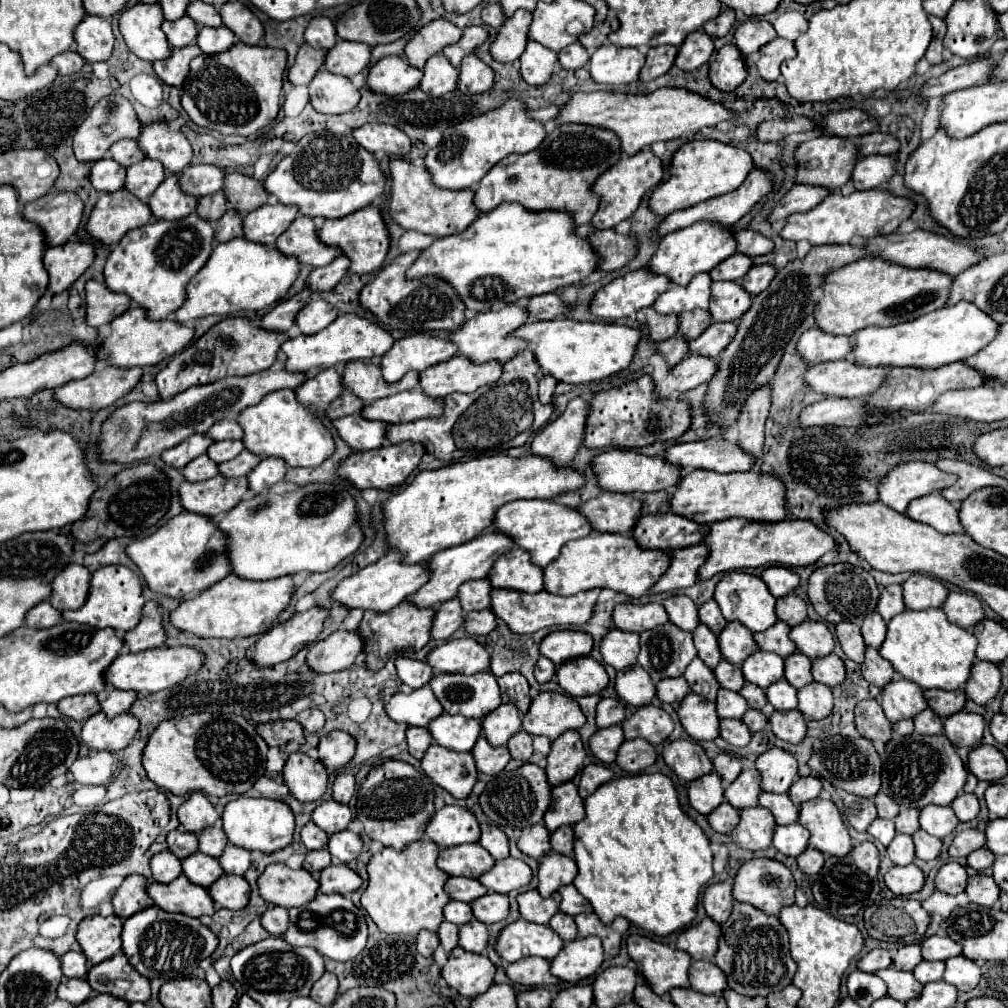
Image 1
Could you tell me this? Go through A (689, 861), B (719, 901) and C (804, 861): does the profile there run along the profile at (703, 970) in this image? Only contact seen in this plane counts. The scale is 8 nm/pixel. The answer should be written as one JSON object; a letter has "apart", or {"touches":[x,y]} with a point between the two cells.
{"A":"apart","B":"apart","C":"apart"}

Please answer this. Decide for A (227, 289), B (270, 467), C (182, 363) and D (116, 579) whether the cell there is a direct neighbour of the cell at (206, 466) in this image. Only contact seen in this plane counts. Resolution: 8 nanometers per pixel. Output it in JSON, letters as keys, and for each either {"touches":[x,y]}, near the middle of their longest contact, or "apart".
{"A":"apart","B":"apart","C":"apart","D":"apart"}

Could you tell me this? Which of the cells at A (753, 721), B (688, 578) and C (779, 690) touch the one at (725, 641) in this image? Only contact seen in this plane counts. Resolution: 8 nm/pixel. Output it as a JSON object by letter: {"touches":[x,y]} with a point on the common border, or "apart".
{"A":"apart","B":"apart","C":"apart"}

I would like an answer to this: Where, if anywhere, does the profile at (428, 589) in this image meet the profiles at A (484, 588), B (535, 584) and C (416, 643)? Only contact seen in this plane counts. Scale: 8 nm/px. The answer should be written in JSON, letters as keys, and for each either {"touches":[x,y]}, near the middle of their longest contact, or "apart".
{"A":{"touches":[466,582]},"B":{"touches":[497,558]},"C":{"touches":[418,606]}}

